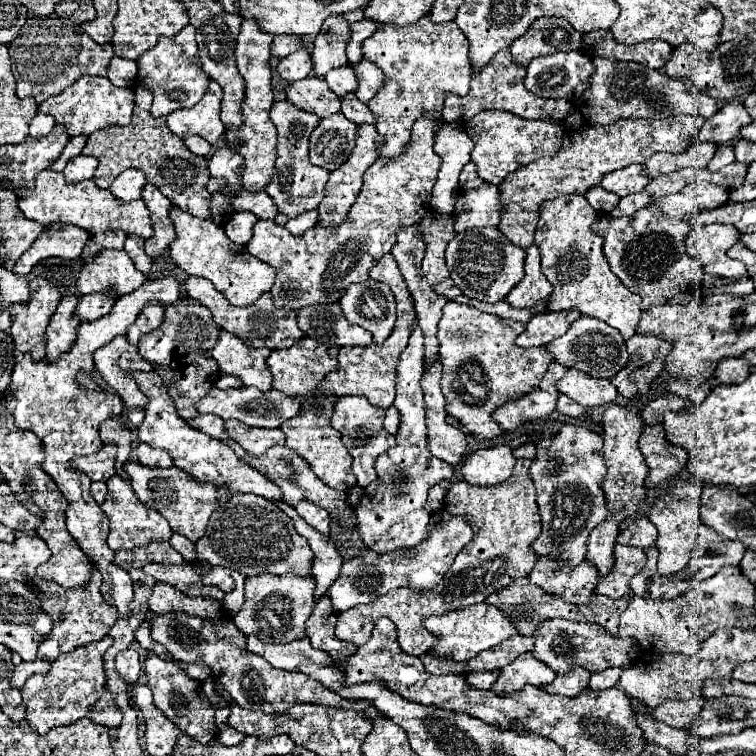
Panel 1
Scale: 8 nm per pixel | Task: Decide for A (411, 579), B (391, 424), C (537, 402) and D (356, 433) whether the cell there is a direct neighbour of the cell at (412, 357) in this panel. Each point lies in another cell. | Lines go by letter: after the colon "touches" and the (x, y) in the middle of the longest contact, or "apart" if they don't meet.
A: touches (405, 548)
B: touches (400, 418)
C: apart
D: touches (375, 462)

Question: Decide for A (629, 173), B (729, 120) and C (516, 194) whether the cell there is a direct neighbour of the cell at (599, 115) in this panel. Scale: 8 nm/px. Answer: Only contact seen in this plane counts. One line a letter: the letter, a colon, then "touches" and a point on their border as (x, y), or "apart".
A: apart
B: touches (715, 113)
C: touches (647, 118)

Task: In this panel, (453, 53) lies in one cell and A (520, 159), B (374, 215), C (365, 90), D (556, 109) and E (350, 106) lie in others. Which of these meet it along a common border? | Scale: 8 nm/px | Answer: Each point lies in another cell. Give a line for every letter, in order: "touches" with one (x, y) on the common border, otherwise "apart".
A: apart
B: touches (410, 134)
C: touches (382, 74)
D: touches (457, 94)
E: touches (371, 112)

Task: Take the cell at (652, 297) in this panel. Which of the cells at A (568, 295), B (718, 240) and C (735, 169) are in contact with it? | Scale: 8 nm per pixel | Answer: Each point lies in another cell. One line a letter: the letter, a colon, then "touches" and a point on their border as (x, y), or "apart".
A: touches (609, 264)
B: touches (690, 255)
C: touches (720, 185)

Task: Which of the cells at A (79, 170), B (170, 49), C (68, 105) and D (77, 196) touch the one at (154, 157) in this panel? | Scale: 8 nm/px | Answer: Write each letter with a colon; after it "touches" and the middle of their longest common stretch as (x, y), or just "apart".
A: touches (95, 159)
B: touches (152, 100)
C: touches (119, 125)
D: touches (99, 187)

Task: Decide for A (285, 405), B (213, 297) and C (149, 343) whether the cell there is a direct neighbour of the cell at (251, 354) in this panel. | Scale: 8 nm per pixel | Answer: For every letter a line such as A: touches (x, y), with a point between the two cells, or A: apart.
A: touches (257, 388)
B: touches (243, 341)
C: touches (211, 358)

